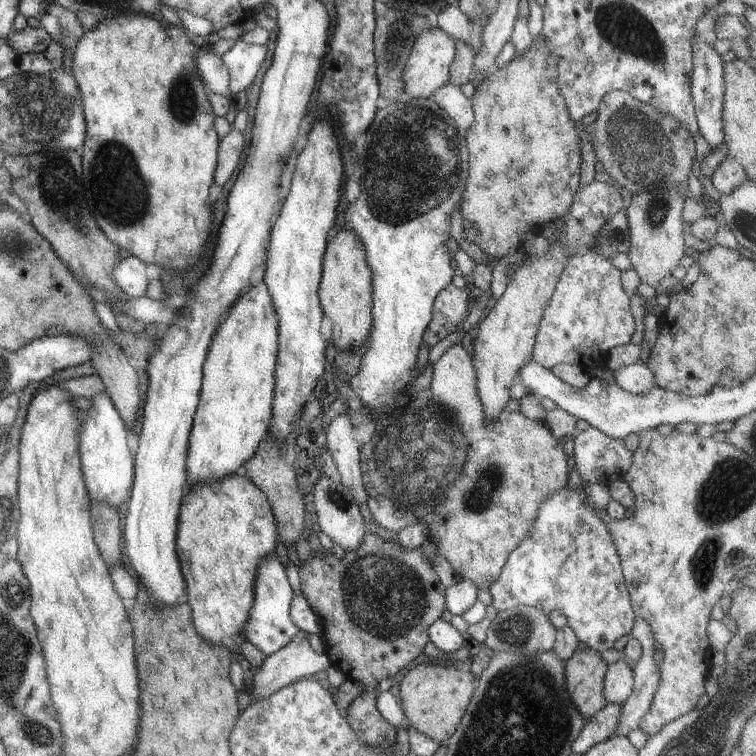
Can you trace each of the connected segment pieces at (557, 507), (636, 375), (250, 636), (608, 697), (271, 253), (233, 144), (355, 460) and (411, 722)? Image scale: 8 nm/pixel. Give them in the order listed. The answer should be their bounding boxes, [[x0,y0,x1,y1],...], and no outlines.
[[488,486,634,653],[611,360,655,393],[239,551,325,656],[604,659,634,703],[264,120,341,444],[213,126,243,186],[324,413,367,506],[398,662,474,744]]

